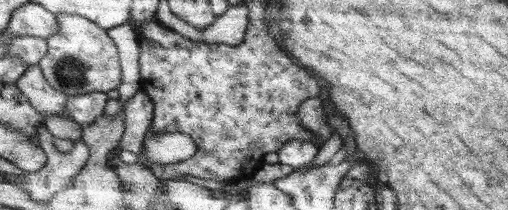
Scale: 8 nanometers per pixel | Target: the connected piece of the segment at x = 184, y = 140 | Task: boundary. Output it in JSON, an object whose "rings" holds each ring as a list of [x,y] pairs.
{"rings":[[[148,129],[147,137],[143,142],[143,154],[149,162],[159,164],[178,164],[188,160],[197,149],[196,144],[188,134],[170,132],[154,136]]]}

